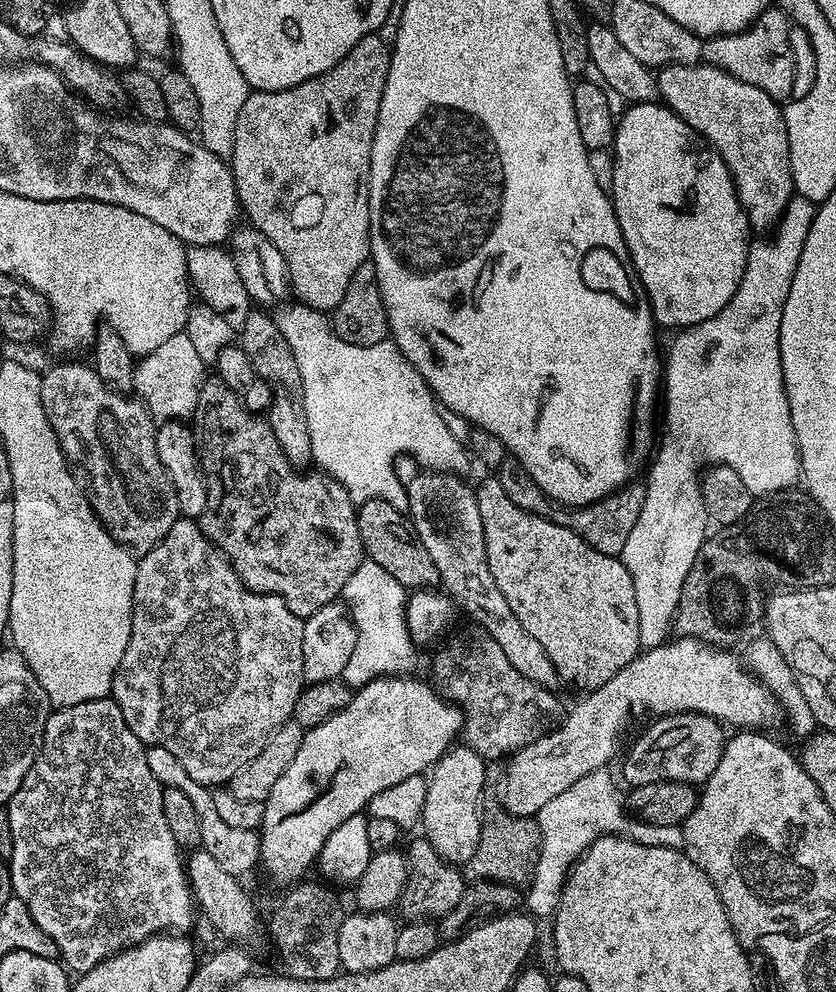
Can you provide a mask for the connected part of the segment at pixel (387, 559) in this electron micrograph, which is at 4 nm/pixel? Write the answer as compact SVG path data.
M387 499L365 500L355 509L356 529L363 555L385 570L401 589L424 590L434 580L434 569L423 548L399 524L400 516L387 504Z

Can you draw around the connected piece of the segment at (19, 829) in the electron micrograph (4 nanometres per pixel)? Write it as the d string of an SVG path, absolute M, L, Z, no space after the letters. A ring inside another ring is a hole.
M77 706L75 708L66 708L63 710L56 710L45 719L44 722L44 739L40 742L40 750L36 753L36 761L30 766L30 770L26 774L26 778L22 782L22 786L18 786L18 790L14 795L12 795L11 800L8 801L6 805L6 811L9 820L8 833L11 836L11 851L10 855L7 857L6 863L8 866L8 873L12 879L12 891L14 893L15 899L23 902L26 907L30 910L30 914L34 918L34 922L39 928L41 928L46 935L48 935L51 940L56 944L58 949L59 957L63 962L63 965L74 974L83 974L89 972L94 966L100 964L104 960L108 960L111 956L117 956L118 953L124 952L127 948L132 948L135 944L141 944L144 940L149 940L151 936L157 934L167 933L169 930L176 930L172 928L184 928L192 920L192 912L194 916L194 901L192 899L192 890L186 879L186 868L182 863L182 856L180 860L180 855L182 855L181 849L174 842L174 836L170 834L170 826L166 826L166 814L162 814L162 794L164 793L164 788L158 783L154 778L154 774L150 770L150 766L146 766L143 755L139 751L135 752L132 748L127 748L124 745L124 740L122 737L116 733L116 728L107 720L104 716L99 716L96 712L91 712L93 709L88 706Z

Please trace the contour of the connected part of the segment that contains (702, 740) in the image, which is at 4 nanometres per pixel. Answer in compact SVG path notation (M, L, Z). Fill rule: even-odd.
M675 712L673 716L662 716L651 721L652 725L637 738L624 760L624 776L636 784L649 784L663 780L677 780L683 784L699 785L718 770L722 758L726 732L717 721L697 712Z

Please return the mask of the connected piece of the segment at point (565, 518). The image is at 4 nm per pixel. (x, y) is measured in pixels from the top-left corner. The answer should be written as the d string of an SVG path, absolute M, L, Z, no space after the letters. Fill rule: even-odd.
M504 458L504 461L501 462L498 483L506 494L506 498L510 502L514 502L514 506L527 512L535 512L538 516L550 517L558 526L566 526L571 532L581 536L594 550L615 557L619 557L620 551L626 546L626 538L630 536L630 530L634 528L634 522L638 520L640 507L644 501L644 484L632 482L618 491L612 492L609 496L587 504L584 508L569 510L563 506L554 507L553 501L545 497L540 488L511 458Z

